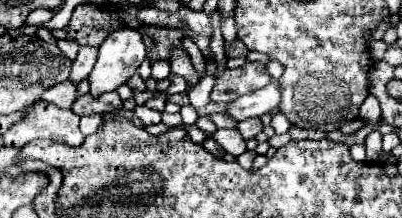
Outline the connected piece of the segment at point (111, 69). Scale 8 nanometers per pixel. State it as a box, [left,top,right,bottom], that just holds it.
[88,29,146,97]

